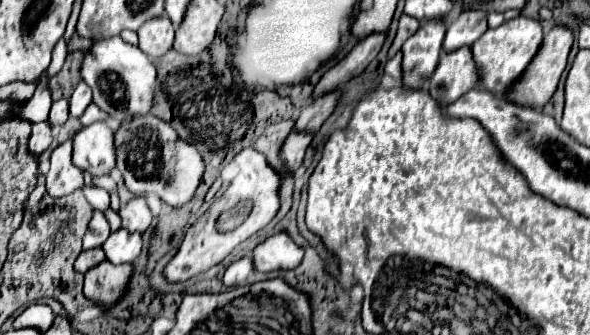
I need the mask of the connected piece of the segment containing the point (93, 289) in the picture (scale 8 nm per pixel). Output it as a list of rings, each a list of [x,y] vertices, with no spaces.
[[[104,259],[102,263],[94,265],[86,273],[84,295],[88,299],[108,307],[122,297],[122,293],[126,291],[130,275],[132,275],[132,265],[130,263],[112,265],[108,259]]]

